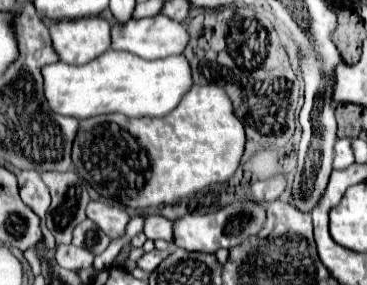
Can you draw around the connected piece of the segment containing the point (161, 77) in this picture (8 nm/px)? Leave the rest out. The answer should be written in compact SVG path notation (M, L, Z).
M107 50L99 58L83 66L71 66L65 62L49 64L43 68L45 98L57 114L91 118L97 114L121 112L129 118L139 116L165 116L179 106L183 96L191 90L191 66L187 58L169 56L161 60L145 60L131 52Z

